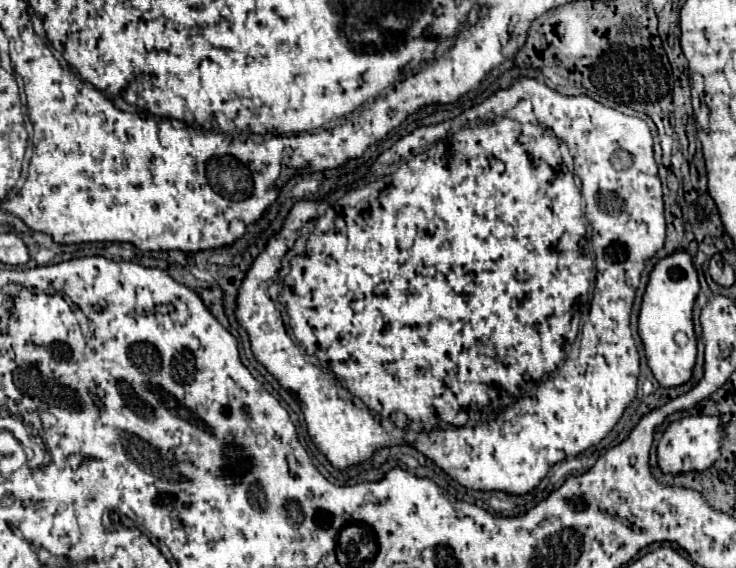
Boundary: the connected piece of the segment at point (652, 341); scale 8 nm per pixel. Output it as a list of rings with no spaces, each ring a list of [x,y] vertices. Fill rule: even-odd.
[[[678,250],[672,256],[662,258],[648,280],[642,308],[640,308],[640,320],[638,320],[638,334],[644,344],[646,360],[664,388],[680,386],[692,378],[692,370],[696,364],[696,336],[694,336],[694,324],[692,324],[692,308],[694,300],[700,292],[698,274],[692,266],[692,258]],[[676,332],[684,332],[688,336],[688,342],[684,346],[678,346],[674,342]]]

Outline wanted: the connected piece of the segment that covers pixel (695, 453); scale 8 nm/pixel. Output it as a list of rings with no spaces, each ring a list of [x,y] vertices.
[[[686,415],[668,426],[660,444],[658,444],[658,466],[662,472],[690,472],[690,470],[704,470],[716,462],[720,456],[720,420],[716,416]]]

